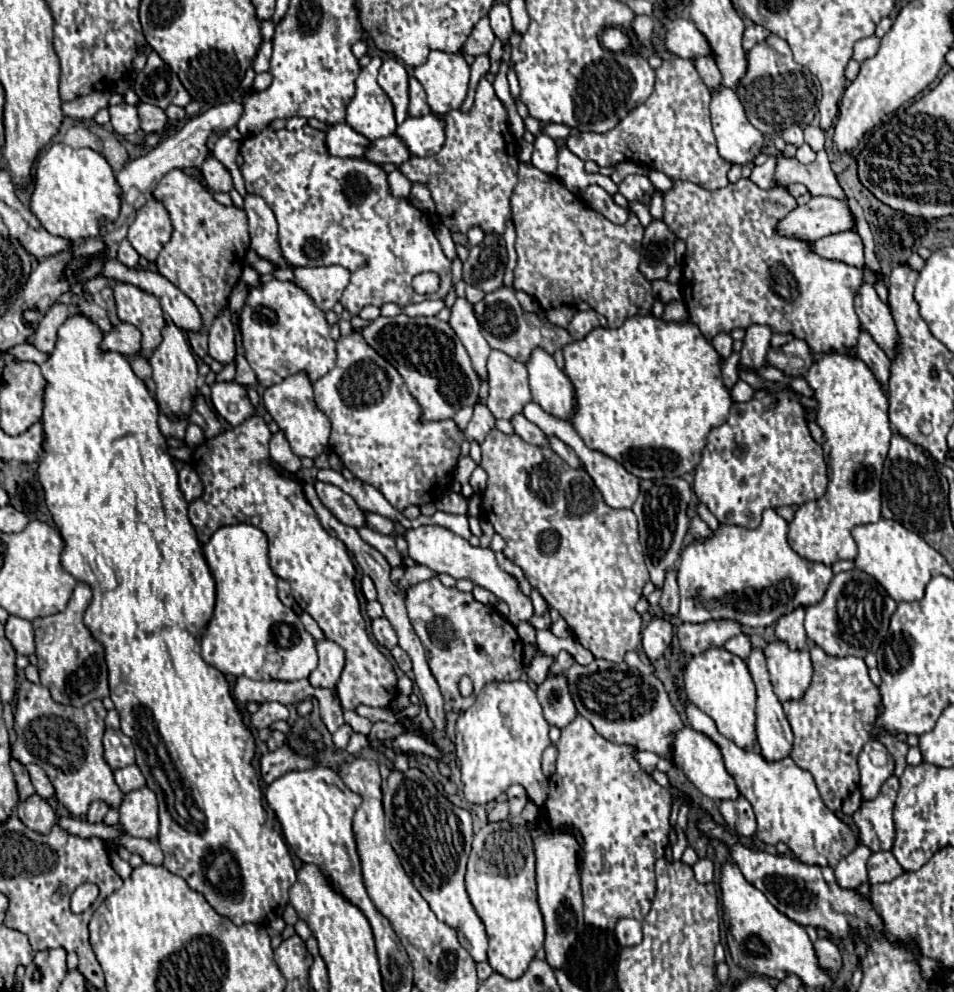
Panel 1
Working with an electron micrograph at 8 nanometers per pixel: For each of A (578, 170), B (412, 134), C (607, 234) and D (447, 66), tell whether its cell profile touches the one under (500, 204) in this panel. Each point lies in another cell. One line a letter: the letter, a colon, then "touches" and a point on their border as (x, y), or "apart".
A: apart
B: touches (441, 145)
C: touches (513, 191)
D: touches (449, 110)

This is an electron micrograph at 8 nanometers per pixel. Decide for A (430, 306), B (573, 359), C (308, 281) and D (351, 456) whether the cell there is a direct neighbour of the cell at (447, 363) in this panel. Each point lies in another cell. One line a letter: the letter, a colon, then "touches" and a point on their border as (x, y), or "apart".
A: touches (417, 316)
B: apart
C: apart
D: touches (401, 378)

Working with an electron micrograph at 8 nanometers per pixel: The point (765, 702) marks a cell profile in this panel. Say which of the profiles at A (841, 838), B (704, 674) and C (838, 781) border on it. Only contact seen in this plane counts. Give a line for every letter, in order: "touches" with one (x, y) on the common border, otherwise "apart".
A: touches (773, 761)
B: touches (756, 697)
C: touches (789, 726)

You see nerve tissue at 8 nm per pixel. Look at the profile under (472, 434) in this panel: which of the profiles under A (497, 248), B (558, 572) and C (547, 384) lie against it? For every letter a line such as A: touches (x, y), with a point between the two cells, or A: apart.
A: apart
B: touches (487, 435)
C: apart

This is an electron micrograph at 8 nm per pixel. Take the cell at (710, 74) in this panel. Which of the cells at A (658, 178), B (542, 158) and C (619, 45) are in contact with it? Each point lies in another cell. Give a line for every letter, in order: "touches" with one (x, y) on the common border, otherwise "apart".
A: apart
B: apart
C: apart

